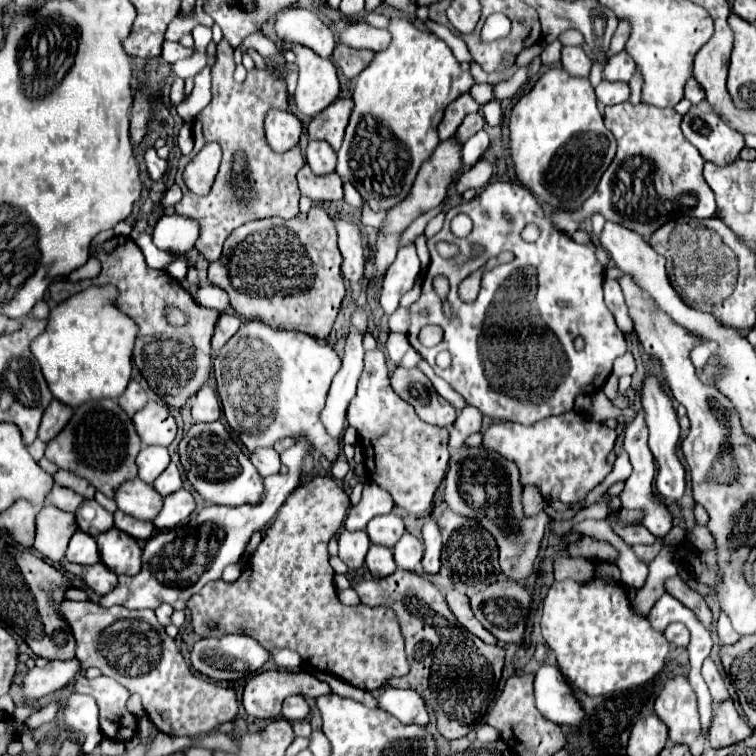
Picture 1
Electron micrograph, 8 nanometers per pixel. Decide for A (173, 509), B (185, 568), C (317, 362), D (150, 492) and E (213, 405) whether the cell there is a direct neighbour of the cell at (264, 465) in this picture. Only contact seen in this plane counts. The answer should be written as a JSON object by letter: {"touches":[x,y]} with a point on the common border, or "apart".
{"A":"apart","B":{"touches":[272,474]},"C":{"touches":[259,448]},"D":"apart","E":"apart"}

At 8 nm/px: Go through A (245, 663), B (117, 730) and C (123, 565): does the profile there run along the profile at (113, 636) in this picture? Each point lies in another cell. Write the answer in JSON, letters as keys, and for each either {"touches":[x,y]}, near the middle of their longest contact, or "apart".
{"A":{"touches":[203,674]},"B":{"touches":[117,681]},"C":"apart"}

